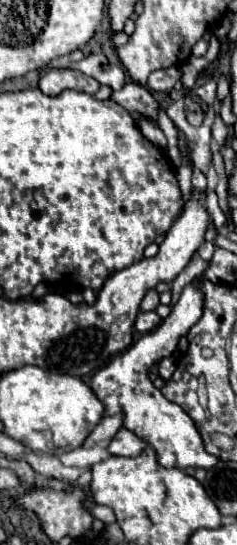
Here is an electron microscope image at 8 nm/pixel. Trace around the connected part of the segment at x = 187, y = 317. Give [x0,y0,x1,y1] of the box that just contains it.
[89,283,219,469]

